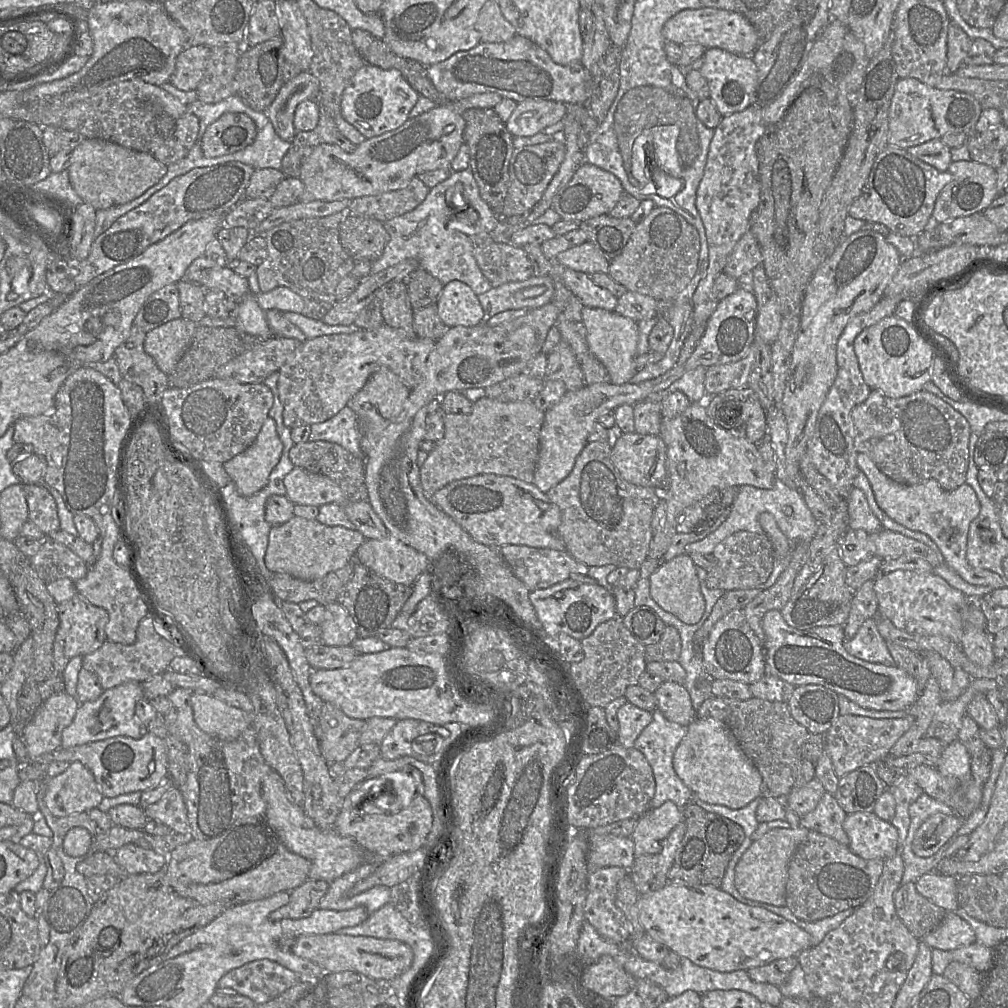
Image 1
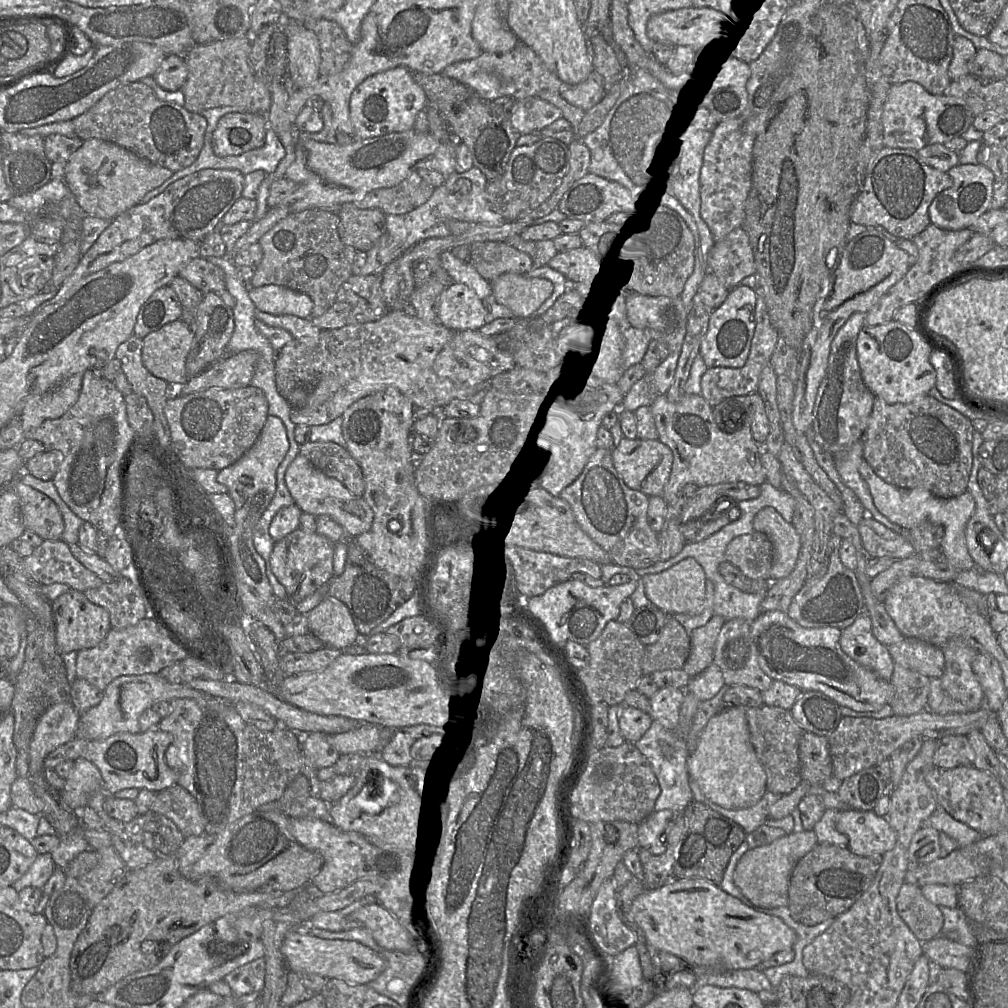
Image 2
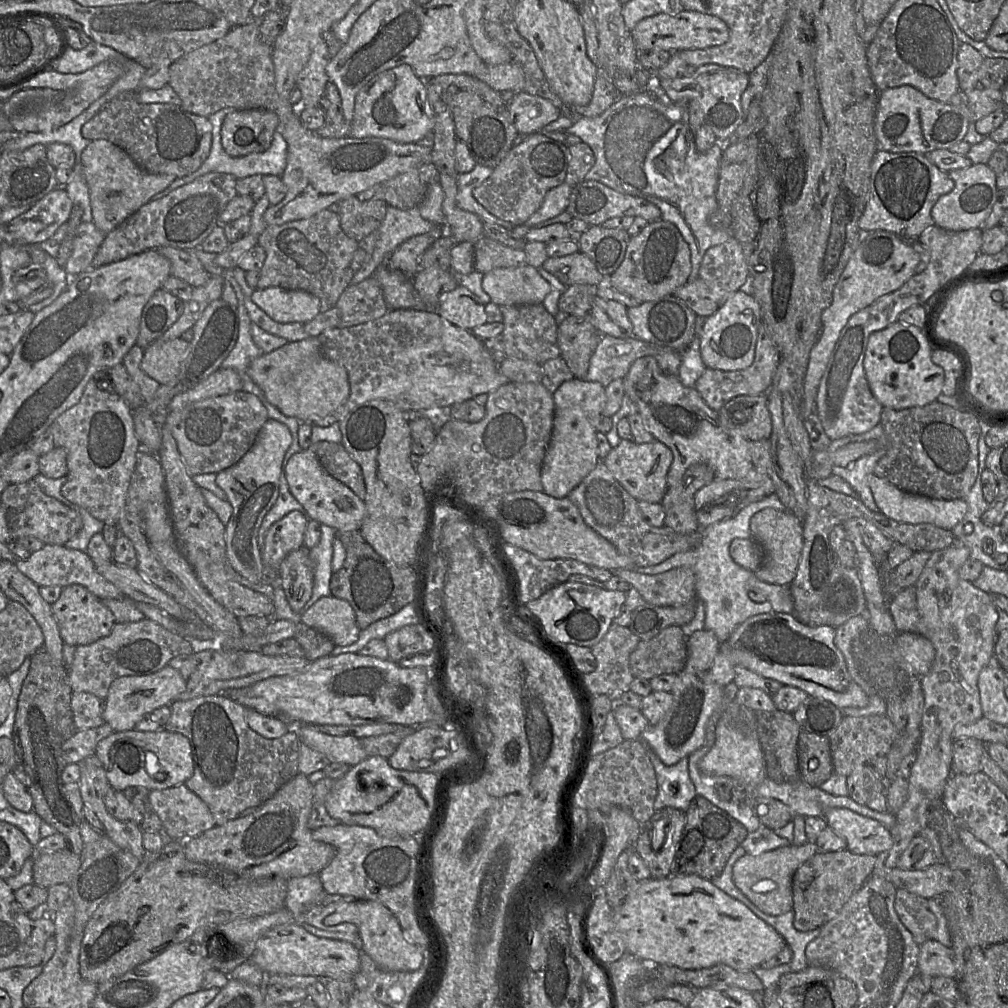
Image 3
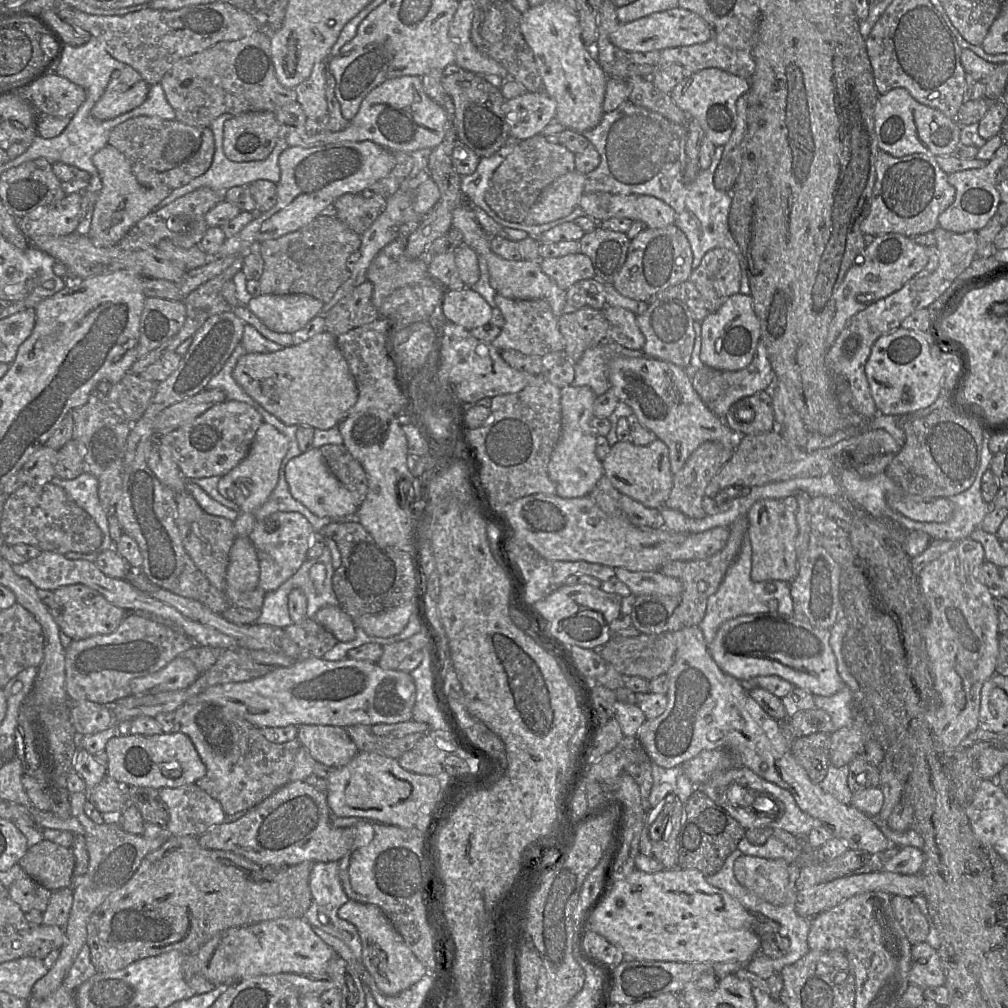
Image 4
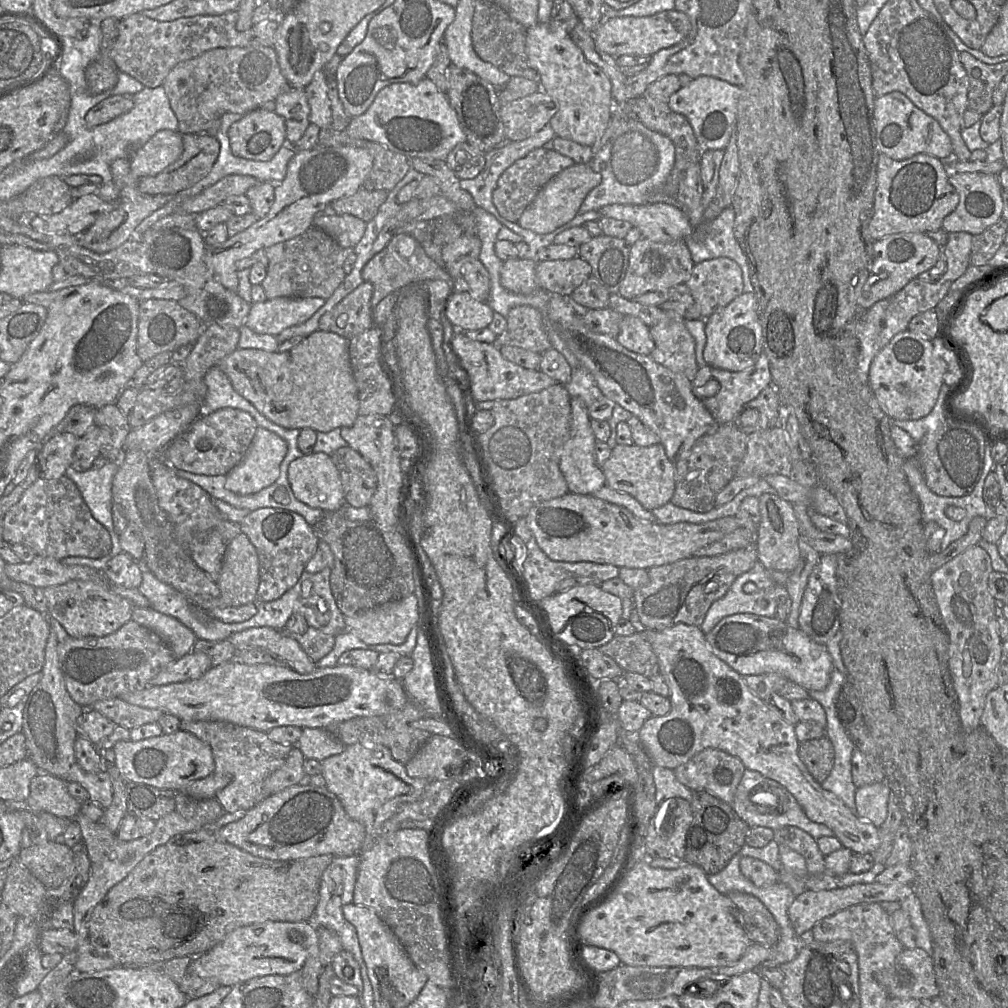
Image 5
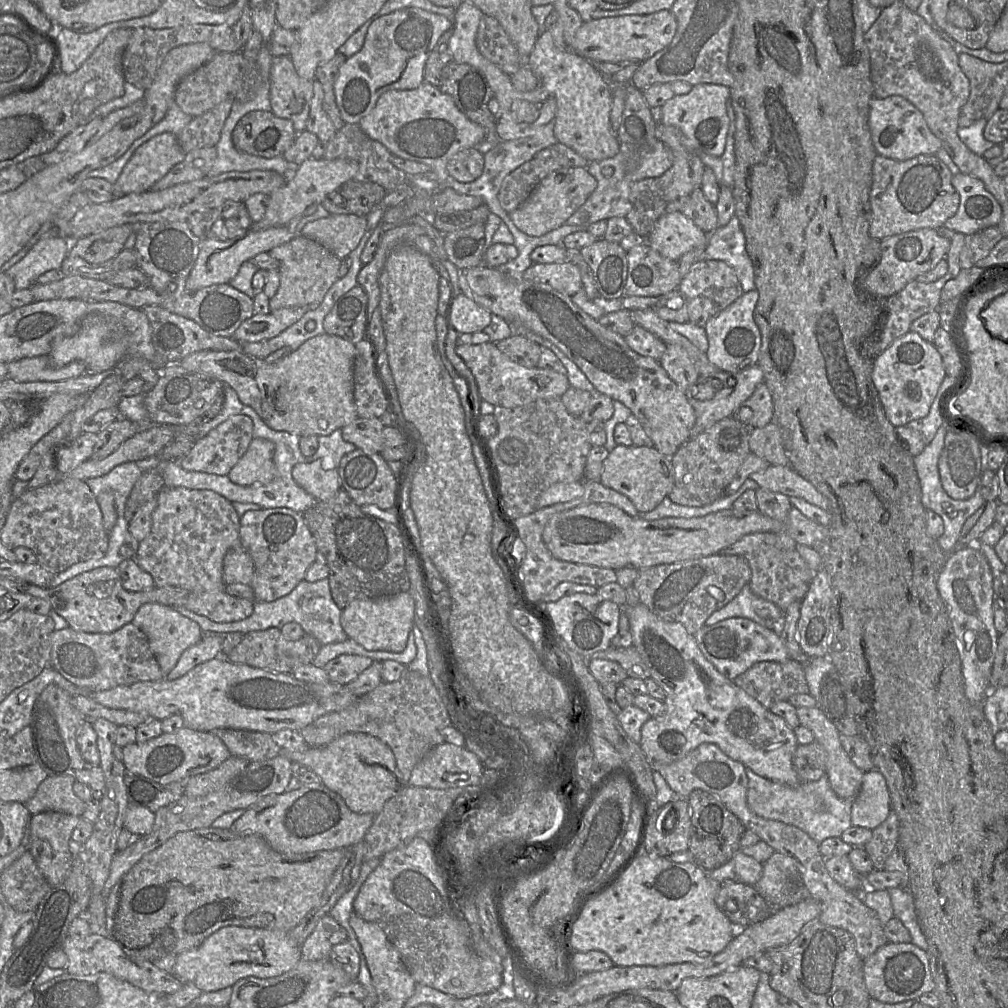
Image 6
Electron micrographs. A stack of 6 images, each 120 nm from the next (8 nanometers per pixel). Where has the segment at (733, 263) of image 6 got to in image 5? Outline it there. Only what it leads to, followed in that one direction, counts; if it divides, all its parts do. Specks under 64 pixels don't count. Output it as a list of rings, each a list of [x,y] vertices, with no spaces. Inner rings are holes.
[[[726,207],[713,221],[705,224],[701,235],[693,233],[685,242],[694,264],[718,257],[734,260],[742,270],[744,292],[754,292],[746,256],[734,235],[735,211]]]

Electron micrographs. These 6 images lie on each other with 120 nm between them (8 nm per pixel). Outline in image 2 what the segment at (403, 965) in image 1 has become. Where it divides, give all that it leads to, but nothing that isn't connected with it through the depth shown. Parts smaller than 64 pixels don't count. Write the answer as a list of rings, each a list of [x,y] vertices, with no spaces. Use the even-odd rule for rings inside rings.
[[[291,930],[283,940],[281,951],[290,971],[339,978],[350,984],[367,984],[385,969],[385,961],[374,950],[354,940],[324,939]]]

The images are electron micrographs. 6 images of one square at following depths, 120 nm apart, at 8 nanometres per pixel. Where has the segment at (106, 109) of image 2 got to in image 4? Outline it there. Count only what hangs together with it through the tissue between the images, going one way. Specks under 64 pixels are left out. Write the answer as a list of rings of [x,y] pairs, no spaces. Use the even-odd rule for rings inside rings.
[[[139,116],[117,125],[110,132],[108,143],[129,161],[137,180],[150,188],[176,189],[203,175],[211,166],[215,152],[214,135],[210,127],[195,127],[177,119]]]

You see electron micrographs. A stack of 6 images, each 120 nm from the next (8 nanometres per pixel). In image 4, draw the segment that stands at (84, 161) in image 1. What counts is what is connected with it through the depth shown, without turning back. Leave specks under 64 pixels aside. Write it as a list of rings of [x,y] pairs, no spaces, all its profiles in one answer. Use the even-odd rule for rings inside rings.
[[[110,144],[95,153],[92,162],[98,170],[102,187],[93,208],[88,237],[96,246],[111,247],[117,245],[138,221],[151,213],[174,189],[142,185],[126,157]]]

